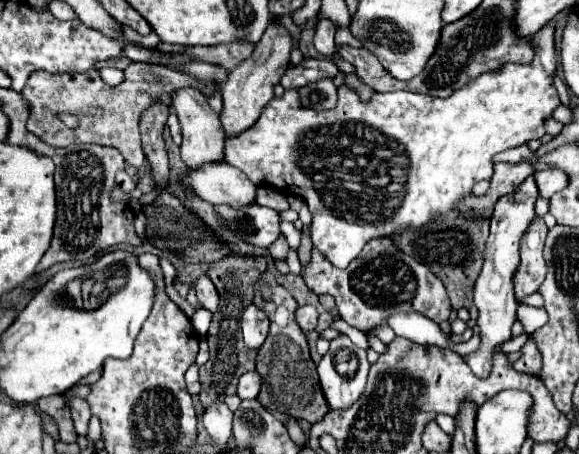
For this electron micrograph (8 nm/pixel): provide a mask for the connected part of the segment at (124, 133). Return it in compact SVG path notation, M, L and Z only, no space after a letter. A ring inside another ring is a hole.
M132 63L126 69L126 79L118 87L106 85L96 69L84 73L58 73L58 75L52 75L48 71L36 71L30 75L22 91L24 99L30 103L30 119L26 129L56 149L68 147L72 143L96 143L102 147L116 147L124 155L128 165L140 167L146 157L142 151L142 141L138 131L140 115L154 101L162 101L164 105L172 107L172 93L184 87L198 89L202 91L204 97L210 97L220 89L216 81L200 81L180 71L162 65L150 65L150 63ZM58 113L76 115L80 121L78 129L68 129L56 117Z

